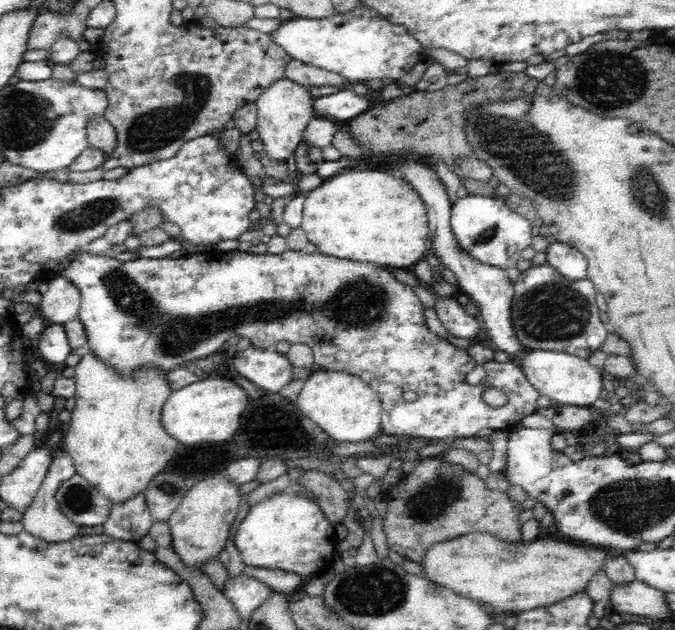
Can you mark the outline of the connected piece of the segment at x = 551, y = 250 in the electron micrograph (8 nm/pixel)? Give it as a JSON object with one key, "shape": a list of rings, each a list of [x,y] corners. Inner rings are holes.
{"shape":[[[550,242],[545,250],[547,263],[571,281],[587,279],[588,259],[573,245]]]}

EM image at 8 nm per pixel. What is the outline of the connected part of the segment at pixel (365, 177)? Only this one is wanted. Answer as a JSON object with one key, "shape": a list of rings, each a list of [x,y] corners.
{"shape":[[[344,170],[325,181],[306,195],[301,228],[310,243],[322,254],[358,262],[374,262],[386,268],[403,269],[425,259],[429,252],[429,220],[421,196],[410,183],[388,172],[378,170]]]}

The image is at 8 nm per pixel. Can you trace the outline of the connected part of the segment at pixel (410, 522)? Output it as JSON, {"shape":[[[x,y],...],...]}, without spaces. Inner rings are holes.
{"shape":[[[441,456],[418,460],[416,470],[404,474],[398,486],[390,490],[388,508],[383,520],[390,551],[412,562],[422,562],[422,556],[434,546],[434,542],[454,539],[469,533],[486,533],[498,536],[506,542],[520,542],[518,514],[523,506],[516,508],[504,492],[494,492],[486,488],[484,480],[476,471],[466,471],[459,465],[452,465]],[[454,512],[454,518],[448,514]]]}

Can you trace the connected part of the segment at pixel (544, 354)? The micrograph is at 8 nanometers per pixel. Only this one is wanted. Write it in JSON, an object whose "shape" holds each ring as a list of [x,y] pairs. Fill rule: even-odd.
{"shape":[[[525,350],[514,360],[540,396],[547,396],[553,404],[593,408],[600,403],[604,372],[590,364],[588,359],[551,350]]]}

